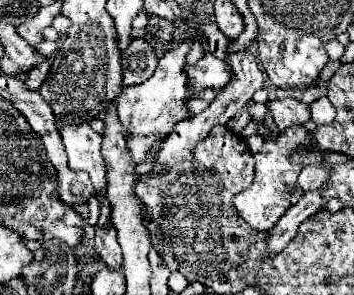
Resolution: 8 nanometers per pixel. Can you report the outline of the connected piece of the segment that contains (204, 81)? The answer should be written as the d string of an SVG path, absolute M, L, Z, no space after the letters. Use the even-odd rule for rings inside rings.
M207 52L195 66L187 66L185 72L191 80L191 96L213 86L223 88L231 80L231 68L227 66L227 62L213 56L211 52Z

